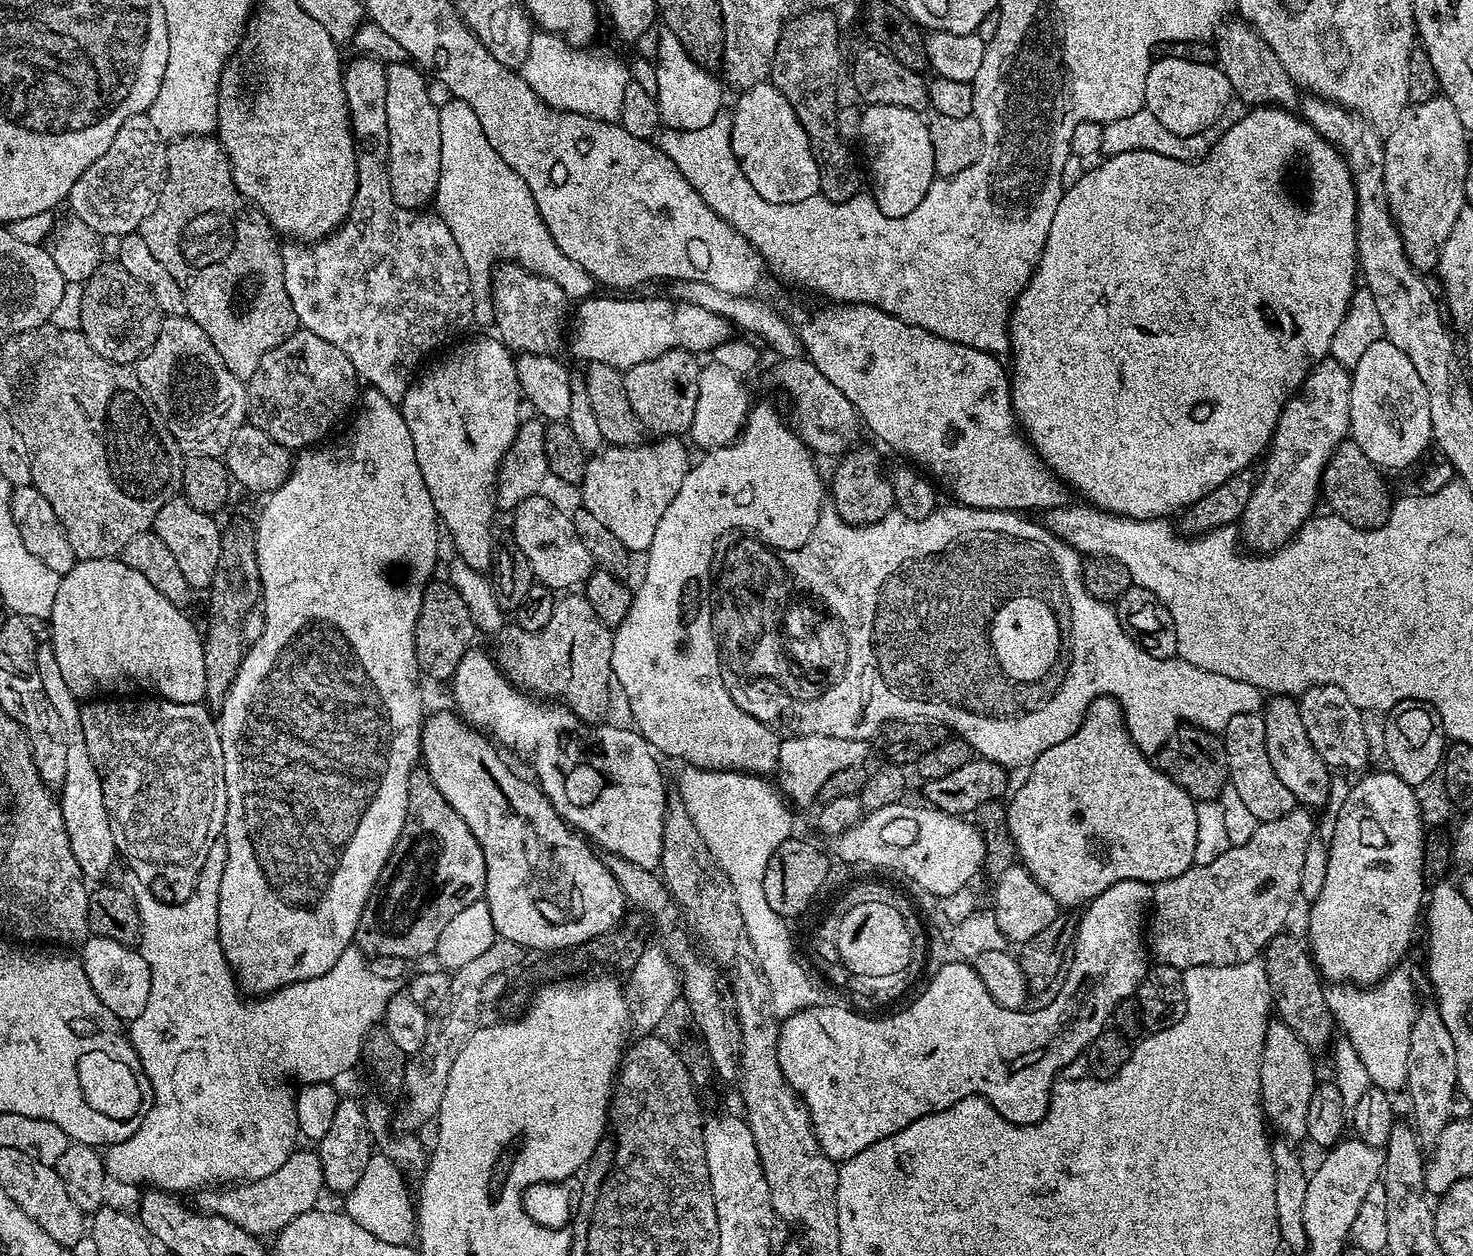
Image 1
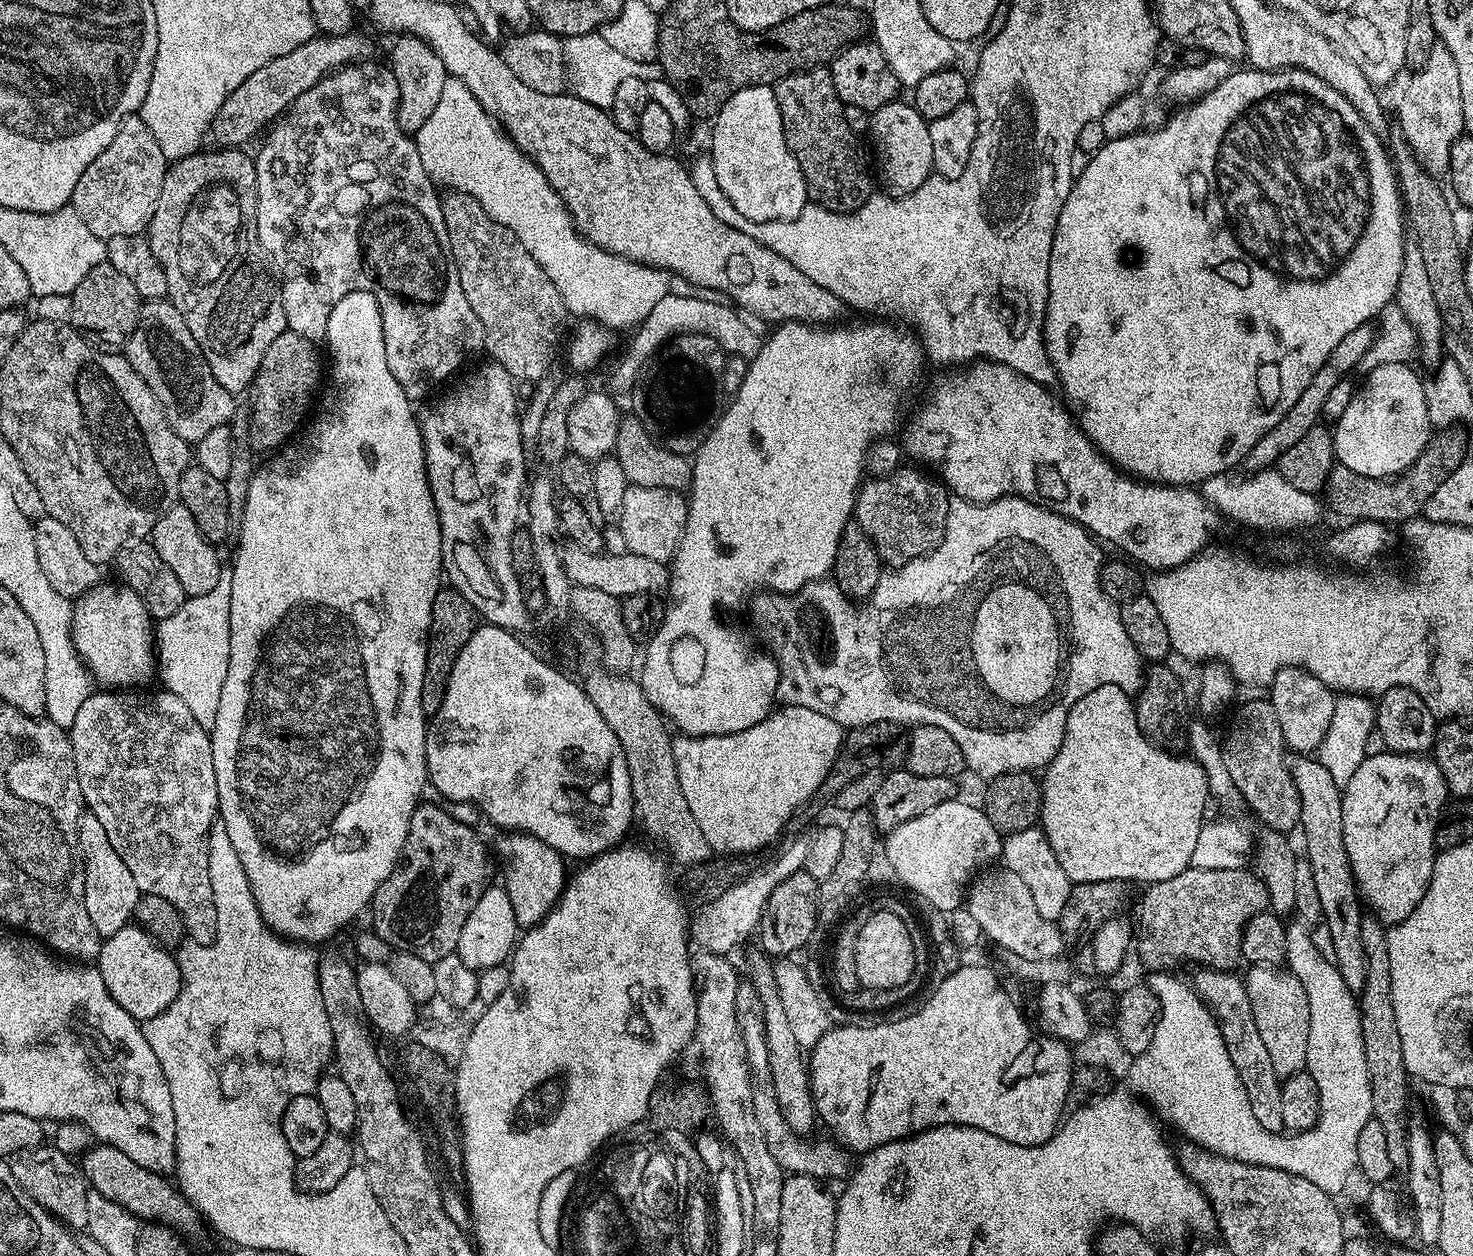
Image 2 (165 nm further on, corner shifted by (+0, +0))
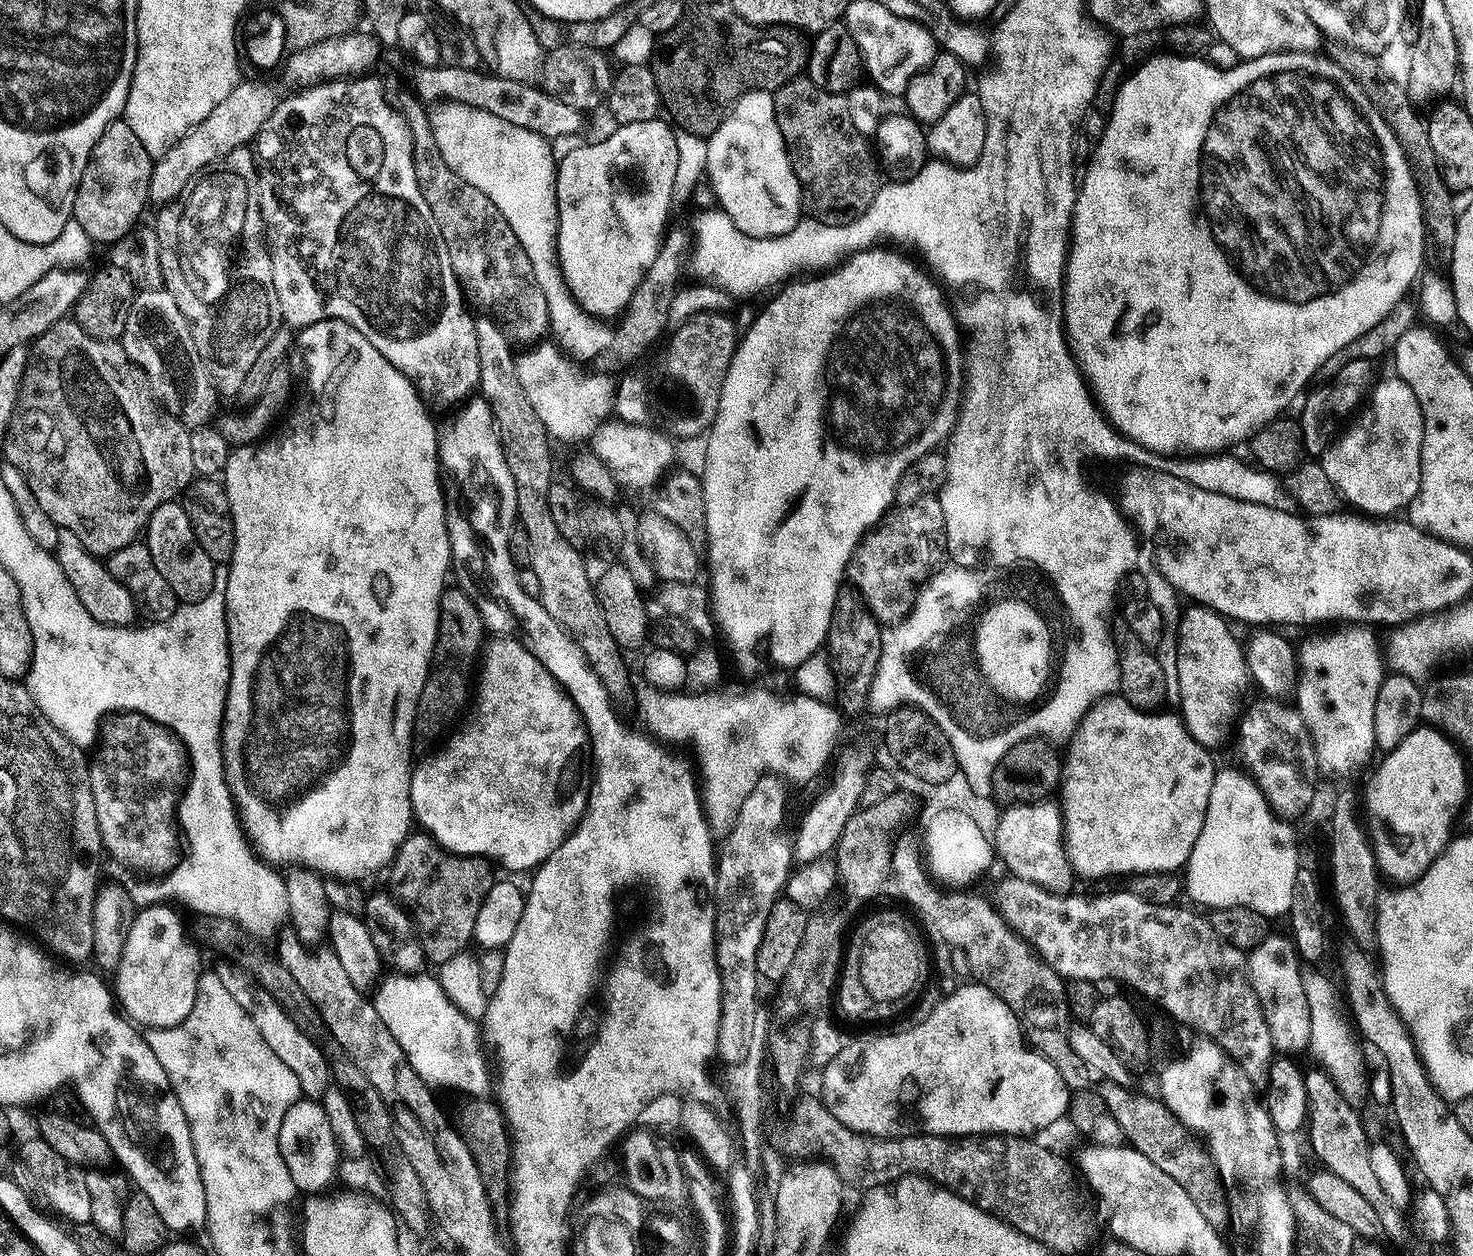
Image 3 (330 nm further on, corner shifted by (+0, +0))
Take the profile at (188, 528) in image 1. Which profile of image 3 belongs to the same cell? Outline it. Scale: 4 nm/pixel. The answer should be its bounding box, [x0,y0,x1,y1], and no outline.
[146,499,218,604]

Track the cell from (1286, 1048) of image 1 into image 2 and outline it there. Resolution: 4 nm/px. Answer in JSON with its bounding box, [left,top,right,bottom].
[1243,964,1310,1078]

